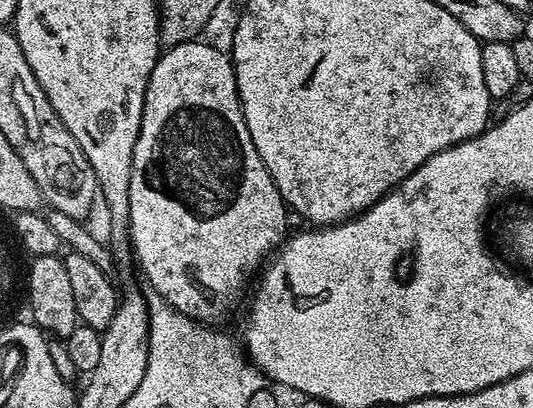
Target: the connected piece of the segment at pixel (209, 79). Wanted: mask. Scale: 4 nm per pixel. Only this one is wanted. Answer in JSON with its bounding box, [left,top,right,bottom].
[129,41,289,325]

